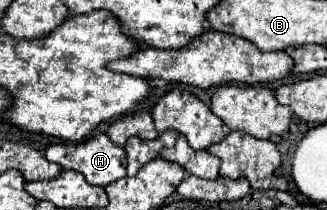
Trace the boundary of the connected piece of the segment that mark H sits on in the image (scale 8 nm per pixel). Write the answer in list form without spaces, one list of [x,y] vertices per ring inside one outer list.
[[[97,134],[83,142],[61,142],[53,144],[45,150],[45,158],[49,162],[59,164],[65,170],[75,170],[85,176],[85,180],[93,186],[107,186],[123,176],[127,176],[127,154],[121,146],[113,144],[107,134]]]

